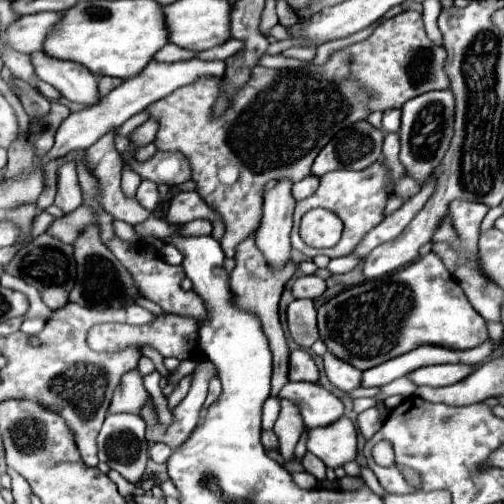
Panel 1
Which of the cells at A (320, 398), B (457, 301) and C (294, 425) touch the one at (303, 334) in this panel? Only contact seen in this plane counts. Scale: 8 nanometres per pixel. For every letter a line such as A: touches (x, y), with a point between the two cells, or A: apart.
A: apart
B: touches (317, 323)
C: apart

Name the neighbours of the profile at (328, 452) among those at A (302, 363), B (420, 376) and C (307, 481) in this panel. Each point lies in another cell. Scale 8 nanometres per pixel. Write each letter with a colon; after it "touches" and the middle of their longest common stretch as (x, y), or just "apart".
A: apart
B: apart
C: apart

